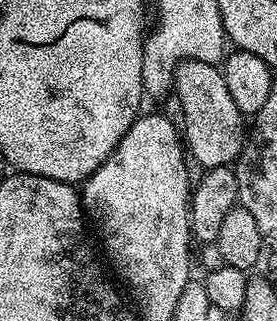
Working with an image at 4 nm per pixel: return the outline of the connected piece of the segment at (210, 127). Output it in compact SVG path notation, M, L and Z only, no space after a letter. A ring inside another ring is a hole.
M194 59L182 60L174 70L172 91L182 106L183 143L192 163L201 164L202 169L232 165L241 153L247 130L245 117L227 94L221 68Z

